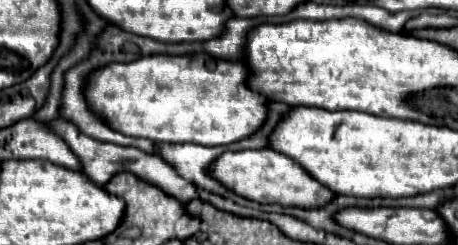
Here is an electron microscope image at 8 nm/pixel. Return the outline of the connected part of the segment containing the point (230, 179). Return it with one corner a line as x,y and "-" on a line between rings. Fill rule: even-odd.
270,149
258,151
228,151
222,153
208,165
208,175
220,181
226,189
234,191
240,197
260,201
260,203
280,203
280,205
296,205
296,207
320,207
334,197
334,193
314,181
298,163

